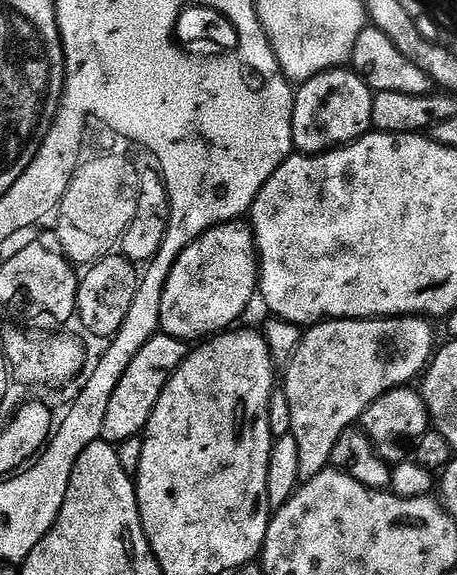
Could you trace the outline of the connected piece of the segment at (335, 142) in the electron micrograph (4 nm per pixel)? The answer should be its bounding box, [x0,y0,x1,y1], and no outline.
[292,66,374,156]

